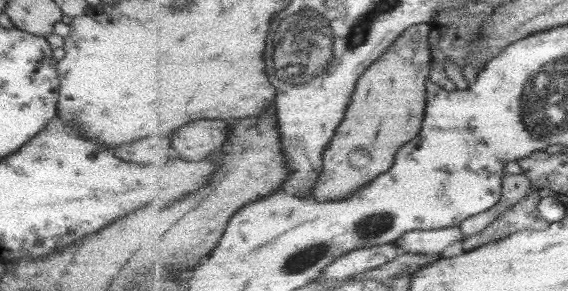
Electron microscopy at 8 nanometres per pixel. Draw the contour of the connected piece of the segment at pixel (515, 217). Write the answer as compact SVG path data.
M532 190L526 198L517 202L513 208L507 210L486 230L464 239L462 242L464 251L476 250L486 244L506 239L510 237L510 234L519 231L527 229L544 231L548 229L551 222L541 215L538 208L541 198L538 191Z

